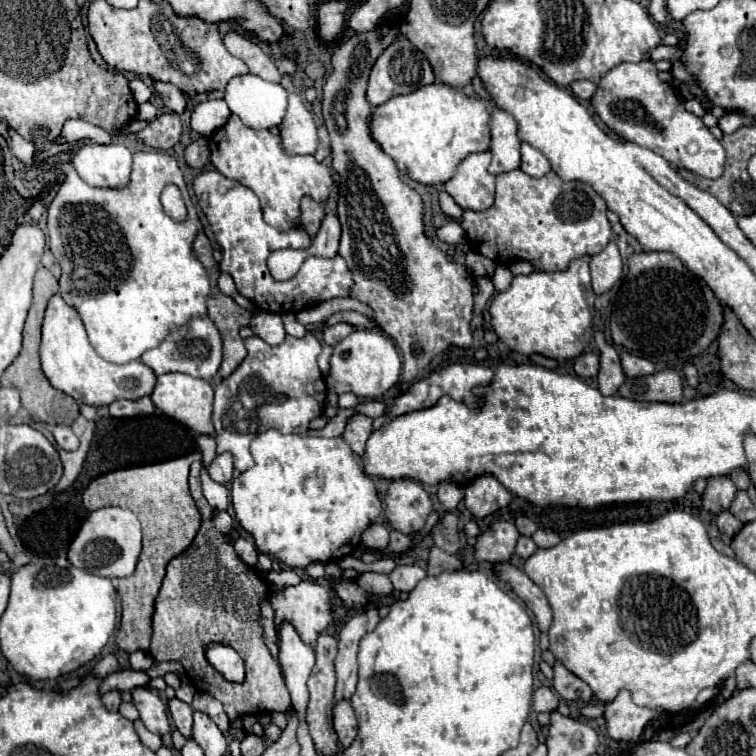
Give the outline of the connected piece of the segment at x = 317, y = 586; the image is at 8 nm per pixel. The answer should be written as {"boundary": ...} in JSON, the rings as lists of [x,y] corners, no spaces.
{"boundary":[[[302,579],[294,587],[284,587],[284,589],[272,591],[270,605],[274,609],[276,633],[278,633],[278,623],[282,623],[282,619],[290,619],[290,623],[294,623],[294,627],[298,627],[298,635],[302,635],[302,639],[306,639],[306,643],[310,643],[310,647],[314,647],[318,635],[322,631],[326,631],[334,621],[336,599],[338,599],[338,595],[334,589],[330,589],[330,585],[320,583],[320,581],[310,581],[310,579]]]}

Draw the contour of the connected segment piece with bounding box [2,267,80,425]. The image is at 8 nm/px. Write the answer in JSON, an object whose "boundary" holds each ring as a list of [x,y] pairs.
{"boundary":[[[40,267],[36,271],[34,277],[34,301],[24,325],[24,345],[20,355],[12,361],[12,365],[4,371],[2,375],[2,385],[4,387],[16,387],[20,391],[22,397],[22,407],[30,413],[30,417],[38,423],[48,423],[48,425],[58,425],[58,423],[66,423],[72,425],[76,421],[76,417],[80,415],[80,405],[66,393],[54,389],[48,379],[44,377],[42,369],[40,369],[40,357],[38,357],[38,349],[40,349],[40,327],[42,327],[42,319],[44,319],[44,311],[48,305],[48,299],[58,293],[58,279],[44,267]]]}

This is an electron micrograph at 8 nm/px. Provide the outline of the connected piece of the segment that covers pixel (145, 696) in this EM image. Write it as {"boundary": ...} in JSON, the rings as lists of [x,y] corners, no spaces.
{"boundary":[[[148,687],[134,689],[132,695],[134,695],[132,703],[140,711],[140,719],[148,731],[158,733],[158,735],[172,731],[172,725],[168,719],[168,707],[158,695],[152,695],[152,691]]]}

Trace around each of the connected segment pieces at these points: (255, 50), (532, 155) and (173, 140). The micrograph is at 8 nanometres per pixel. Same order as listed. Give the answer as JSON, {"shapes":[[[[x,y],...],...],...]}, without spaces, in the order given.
{"shapes":[[[[228,33],[224,37],[224,45],[234,57],[242,59],[248,65],[252,75],[258,75],[258,77],[262,77],[266,81],[272,81],[272,83],[280,81],[282,75],[276,69],[276,65],[260,49],[260,45],[254,43],[250,37],[244,37],[244,35],[238,35],[238,33]]],[[[522,143],[520,153],[522,153],[522,165],[520,165],[520,169],[526,175],[530,175],[530,177],[542,177],[542,175],[546,175],[550,171],[550,161],[536,147],[532,147],[528,143]]],[[[164,113],[148,123],[146,129],[136,133],[138,141],[154,147],[154,149],[172,149],[176,143],[180,143],[182,125],[180,117],[176,113]]]]}

